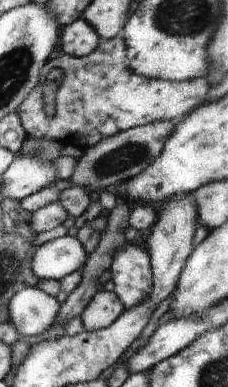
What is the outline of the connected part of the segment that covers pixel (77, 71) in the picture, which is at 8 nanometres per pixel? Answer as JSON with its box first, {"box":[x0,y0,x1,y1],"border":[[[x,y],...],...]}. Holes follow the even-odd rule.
{"box":[17,33,211,149],"border":[[[122,33],[112,39],[100,37],[96,50],[86,57],[72,57],[60,52],[42,66],[39,81],[17,109],[24,131],[35,134],[35,138],[50,138],[80,149],[86,144],[96,145],[118,132],[152,122],[174,118],[182,120],[192,110],[206,103],[211,88],[211,81],[207,77],[168,81],[135,74],[128,66]],[[54,68],[64,71],[64,80],[56,93],[56,114],[46,116],[42,86]]]}

